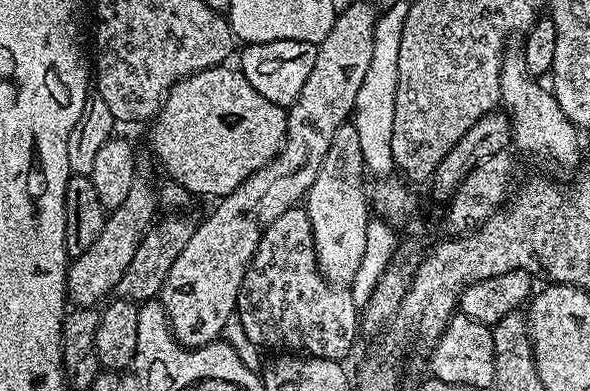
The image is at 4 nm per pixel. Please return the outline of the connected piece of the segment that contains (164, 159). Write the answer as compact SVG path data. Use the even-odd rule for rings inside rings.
M220 65L198 71L195 75L187 75L181 81L173 84L171 92L165 97L165 101L162 107L159 108L155 118L150 120L150 127L151 147L155 150L160 165L171 174L168 176L174 182L180 183L192 196L215 195L214 197L222 197L233 193L233 189L237 189L237 185L241 185L250 175L257 173L257 169L263 167L270 159L274 159L276 153L283 148L283 141L287 137L287 112L273 101L269 101L269 97L261 97L261 93L257 93L257 89L253 89L253 85L249 85L249 81L244 77L242 71L231 65Z

